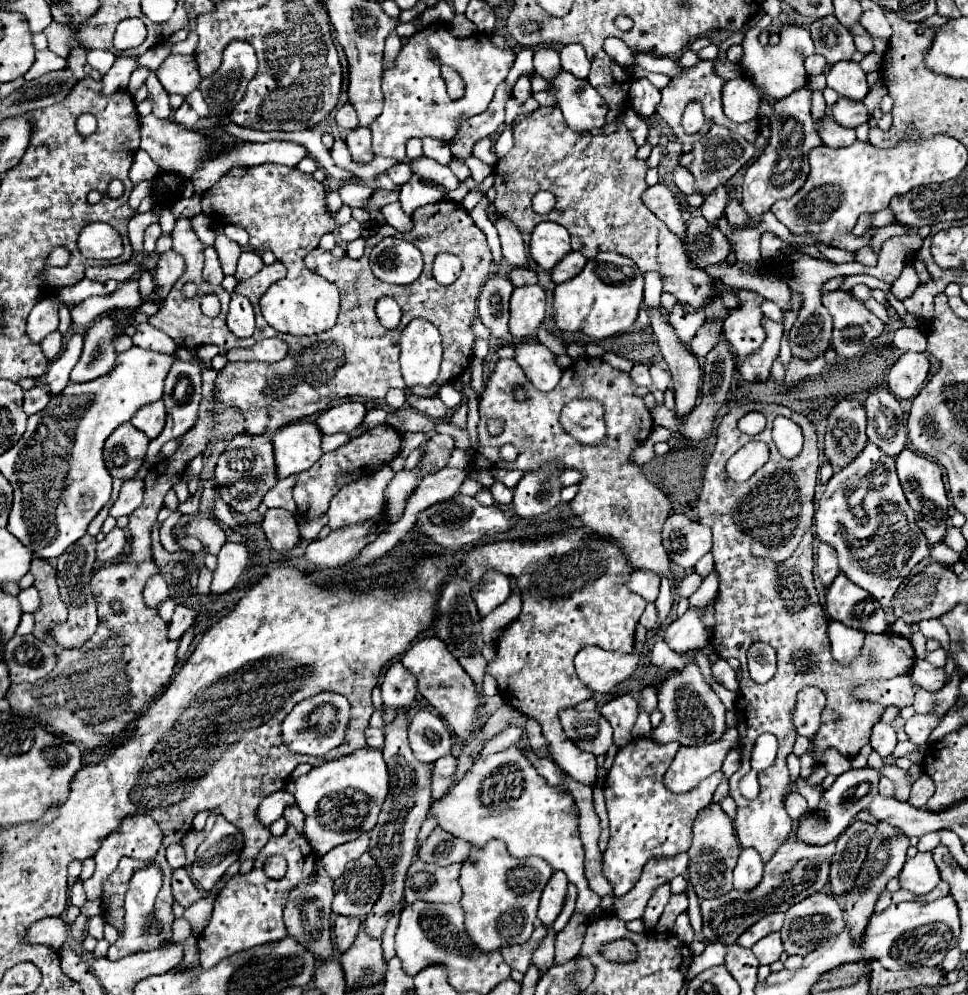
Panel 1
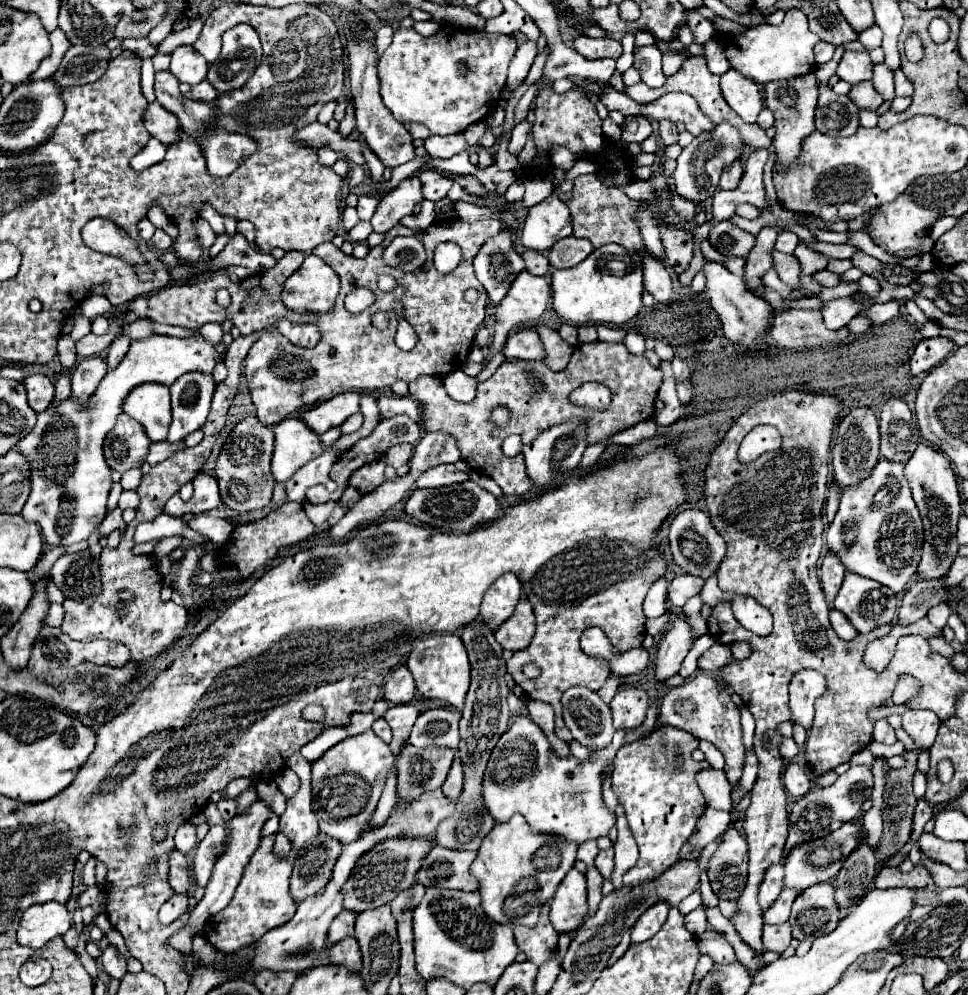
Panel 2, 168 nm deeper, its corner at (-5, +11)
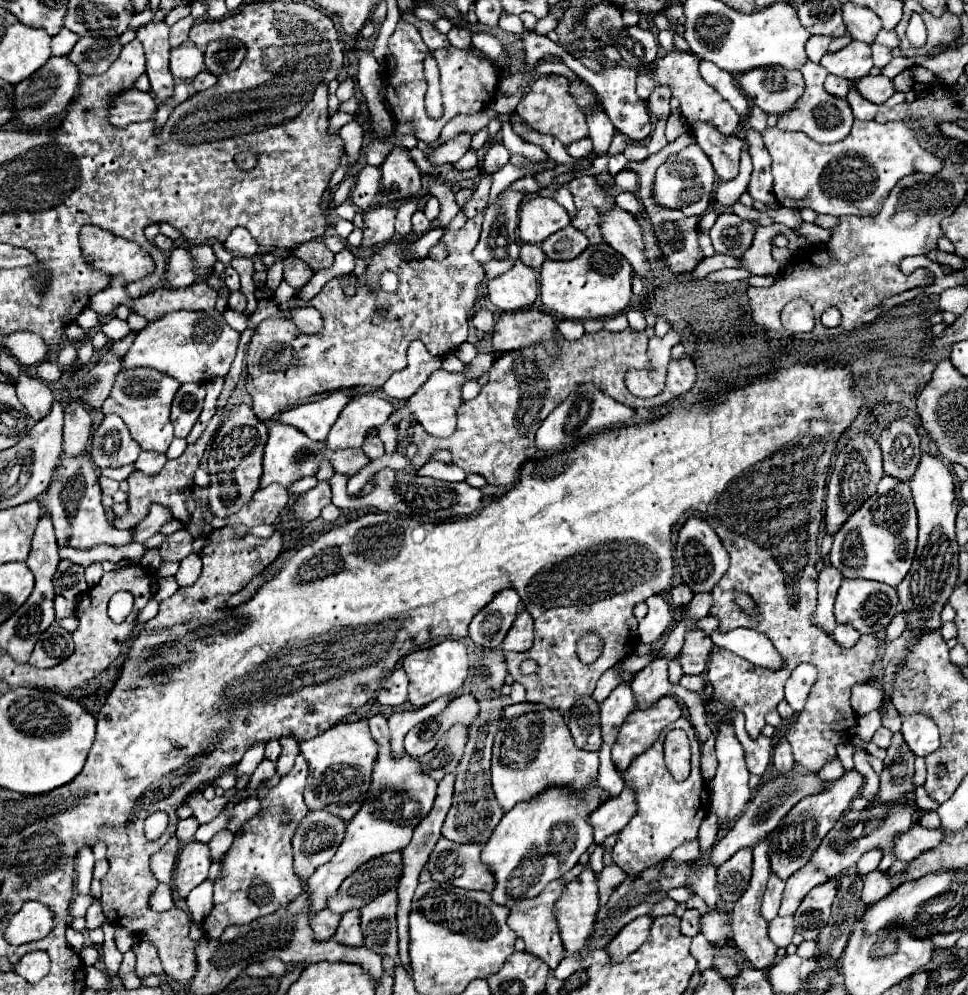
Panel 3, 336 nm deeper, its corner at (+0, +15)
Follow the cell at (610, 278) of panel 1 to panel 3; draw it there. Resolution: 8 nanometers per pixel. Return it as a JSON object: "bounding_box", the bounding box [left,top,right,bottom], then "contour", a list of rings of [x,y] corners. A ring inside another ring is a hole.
{"bounding_box":[541,244,631,320],"contour":[[[591,244],[581,256],[569,262],[547,260],[541,266],[541,302],[547,310],[569,320],[617,316],[631,300],[631,264],[609,244]]]}

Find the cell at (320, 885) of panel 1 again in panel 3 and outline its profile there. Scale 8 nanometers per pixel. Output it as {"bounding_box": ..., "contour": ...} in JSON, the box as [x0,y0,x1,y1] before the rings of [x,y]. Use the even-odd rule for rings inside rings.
{"bounding_box":[293,810,345,880],"contour":[[[309,810],[293,834],[295,872],[301,880],[307,880],[321,864],[335,856],[335,848],[343,842],[345,820],[331,816],[323,810]]]}

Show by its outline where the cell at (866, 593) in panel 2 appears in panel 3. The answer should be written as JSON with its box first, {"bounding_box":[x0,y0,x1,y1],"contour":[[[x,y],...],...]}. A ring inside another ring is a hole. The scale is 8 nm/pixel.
{"bounding_box":[835,580,899,636],"contour":[[[843,580],[837,600],[835,600],[835,618],[839,624],[851,624],[861,634],[877,634],[883,636],[885,628],[893,620],[893,616],[899,612],[899,600],[897,590],[893,586],[871,582],[871,580]]]}

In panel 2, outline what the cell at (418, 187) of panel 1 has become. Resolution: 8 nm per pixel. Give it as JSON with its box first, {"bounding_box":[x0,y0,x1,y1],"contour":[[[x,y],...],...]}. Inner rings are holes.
{"bounding_box":[372,178,424,232],"contour":[[[406,178],[398,188],[394,188],[392,192],[388,192],[374,216],[372,216],[372,228],[374,232],[388,232],[392,226],[398,224],[398,220],[406,214],[412,214],[416,204],[422,204],[424,196],[422,196],[422,182],[418,178]]]}

